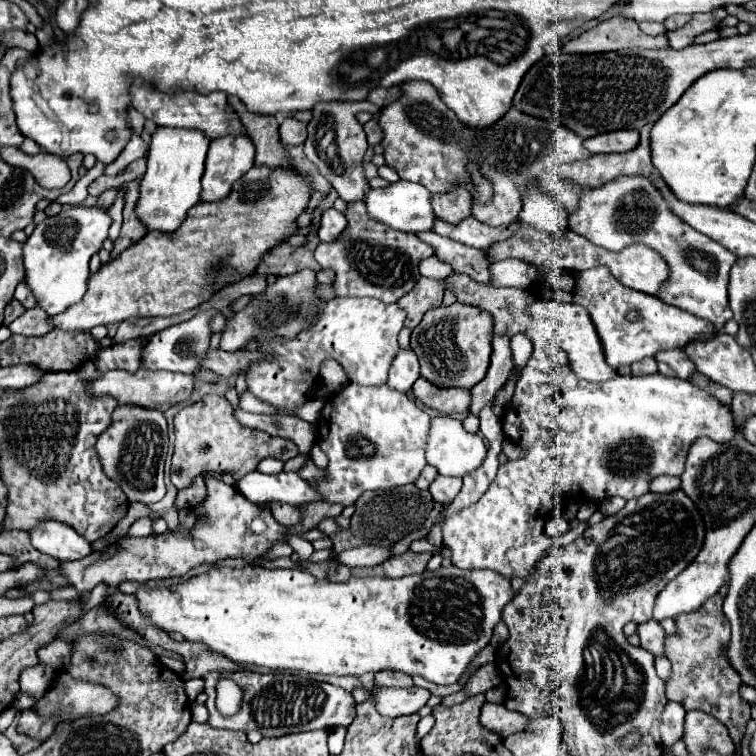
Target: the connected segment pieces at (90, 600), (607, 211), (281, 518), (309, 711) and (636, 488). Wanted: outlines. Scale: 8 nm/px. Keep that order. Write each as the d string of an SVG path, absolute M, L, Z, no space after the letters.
M98 584L88 595L87 601L85 602L82 608L82 614L86 614L91 608L99 605L104 598L105 591L107 590L108 586L106 584Z
M621 176L607 182L603 188L585 192L585 196L581 196L579 210L569 216L569 228L579 232L595 246L613 252L621 252L631 244L645 244L653 248L667 260L671 268L671 276L667 284L663 284L659 298L679 310L705 318L717 330L723 330L723 324L731 318L727 284L729 270L737 256L709 236L703 236L691 228L687 222L675 216L667 204L669 202L663 198L653 178Z
M269 502L269 508L271 508L271 514L273 518L283 524L283 526L289 526L289 524L295 524L299 520L303 520L303 514L297 506L291 506L291 504L283 504L283 502Z
M211 672L203 676L205 680L205 692L209 696L207 708L209 708L209 724L215 728L229 728L229 730L257 730L263 736L283 736L283 734L297 734L297 732L307 732L307 730L317 730L317 728L347 728L353 718L355 718L355 700L351 692L317 682L313 678L303 678L287 672L269 672L269 674L257 674L257 672L233 672L227 674L225 678L231 678L237 682L237 686L243 690L243 702L237 714L225 718L219 714L215 708L213 696L215 696L215 686L217 680L221 680L217 672Z
M533 316L531 324L527 328L527 336L529 336L533 344L533 352L531 354L531 362L525 364L519 380L517 380L517 386L515 386L515 394L513 394L513 400L511 400L511 408L509 412L503 416L503 432L505 436L519 444L523 450L525 450L525 456L521 460L509 460L505 466L499 466L497 470L497 476L495 480L489 484L487 492L471 506L451 514L443 526L441 526L441 534L443 534L443 546L447 546L453 556L453 564L457 568L467 568L467 570L493 570L493 572L499 572L501 576L505 578L529 578L539 560L543 558L543 552L551 546L551 538L543 532L543 526L545 526L545 520L547 520L547 514L561 498L573 498L577 502L601 502L605 498L611 498L611 496L621 496L625 500L631 500L631 498L639 498L643 494L649 492L649 482L661 474L669 474L669 476L681 476L683 474L683 464L685 464L685 456L687 456L687 450L691 446L691 442L699 436L709 436L711 440L719 442L719 444L725 444L727 440L731 440L735 436L735 424L733 424L733 416L731 416L731 410L721 404L715 396L711 396L709 392L701 390L701 388L695 388L689 380L681 380L677 376L669 378L669 376L663 376L663 374L651 374L651 376L621 376L617 374L615 380L607 380L607 382L587 382L583 378L579 378L573 370L571 370L571 364L569 364L569 358L567 358L567 352L563 352L563 348L553 348L553 336L548 335L548 328L533 328Z

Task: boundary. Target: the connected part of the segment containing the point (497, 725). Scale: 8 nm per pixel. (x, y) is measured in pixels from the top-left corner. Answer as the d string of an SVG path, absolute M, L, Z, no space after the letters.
M485 704L481 710L481 724L489 730L495 730L503 738L529 730L529 718L515 712L511 714L501 704Z

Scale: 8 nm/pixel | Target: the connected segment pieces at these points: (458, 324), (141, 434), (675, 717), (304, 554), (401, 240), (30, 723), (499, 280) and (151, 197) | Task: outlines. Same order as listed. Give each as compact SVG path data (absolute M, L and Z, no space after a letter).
M453 302L451 306L439 306L429 310L421 324L411 332L411 350L419 356L421 376L429 382L435 382L439 388L473 388L485 378L491 358L491 338L493 338L493 316L479 306Z
M133 404L119 406L113 412L113 424L99 436L97 452L103 464L103 470L111 480L119 482L129 502L159 502L165 496L163 484L163 464L167 456L169 436L167 436L167 420L163 412L149 410Z
M669 702L661 716L661 742L665 748L673 746L677 740L683 738L683 722L685 722L685 710L681 704Z
M287 536L285 540L287 540L285 544L289 544L289 546L299 554L301 560L307 560L307 558L313 554L313 546L311 546L311 542L307 542L307 540L299 538L299 536Z
M351 202L345 216L349 224L343 236L331 244L319 244L315 260L323 268L333 268L337 272L333 284L337 296L371 296L383 302L397 302L417 284L417 264L423 258L433 256L435 250L417 236L395 232L393 228L387 228L387 224L373 220L363 202Z
M23 710L17 722L17 732L43 742L53 734L57 722L57 718L41 718L35 710Z
M509 258L503 262L493 264L493 286L517 286L517 288L531 288L537 284L537 268L517 258Z
M157 128L157 132L151 136L147 174L141 180L141 194L135 206L135 214L147 230L175 232L183 224L187 210L199 202L207 150L209 140L203 140L199 132L187 132L181 128Z

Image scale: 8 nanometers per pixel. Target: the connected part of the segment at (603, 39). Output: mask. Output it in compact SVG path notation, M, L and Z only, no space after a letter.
M621 14L599 22L595 28L583 32L581 36L569 40L561 52L565 54L599 54L609 50L623 50L623 48L667 48L667 36L647 36L643 34L637 24Z

